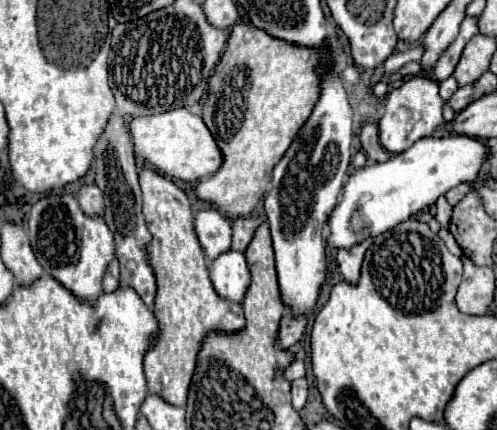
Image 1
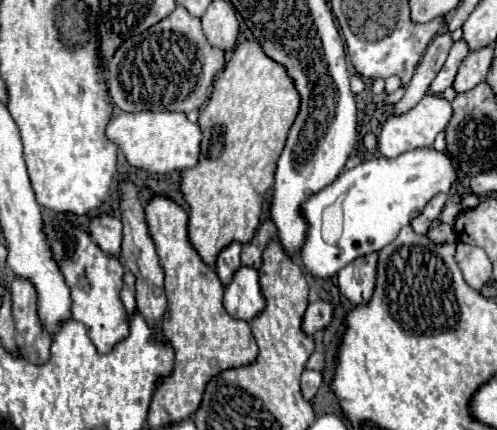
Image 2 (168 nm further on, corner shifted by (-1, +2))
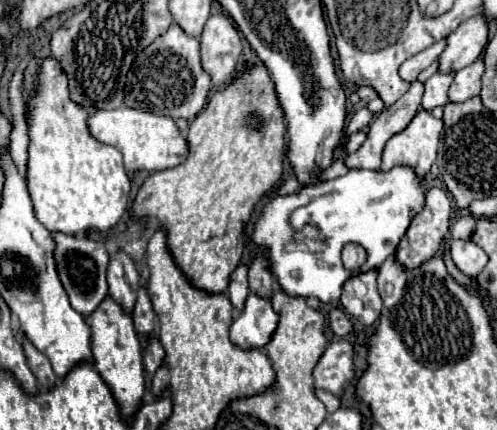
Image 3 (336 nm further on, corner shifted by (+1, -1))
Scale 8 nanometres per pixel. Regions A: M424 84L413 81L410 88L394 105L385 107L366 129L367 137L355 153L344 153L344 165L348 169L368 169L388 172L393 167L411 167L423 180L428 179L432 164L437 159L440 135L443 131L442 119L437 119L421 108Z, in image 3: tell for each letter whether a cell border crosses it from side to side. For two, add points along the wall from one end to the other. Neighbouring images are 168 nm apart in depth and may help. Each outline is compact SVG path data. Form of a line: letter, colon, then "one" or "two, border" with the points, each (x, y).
A: two, border (421, 108), (402, 130), (394, 134), (384, 144), (381, 154), (381, 170)

